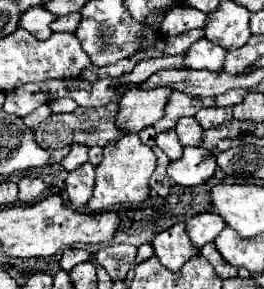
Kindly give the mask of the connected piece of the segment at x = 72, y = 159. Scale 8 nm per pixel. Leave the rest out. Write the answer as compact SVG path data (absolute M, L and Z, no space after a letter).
M74 143L70 153L62 159L62 167L66 171L74 171L78 169L80 165L84 165L88 161L88 145L80 145L80 143Z

